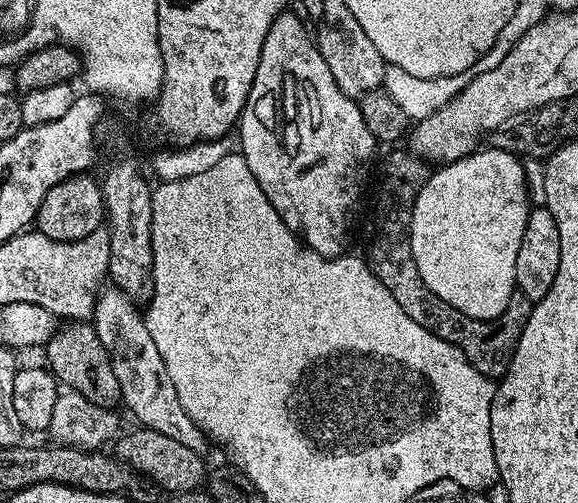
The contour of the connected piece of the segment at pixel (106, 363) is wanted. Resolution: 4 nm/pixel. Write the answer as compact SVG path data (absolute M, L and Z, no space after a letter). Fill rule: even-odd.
M68 321L64 328L56 329L55 334L46 342L46 369L55 375L56 382L73 392L81 392L85 400L93 400L93 404L114 407L120 401L117 376L113 376L113 364L109 352L105 352L105 344L97 336L94 325L90 321Z

